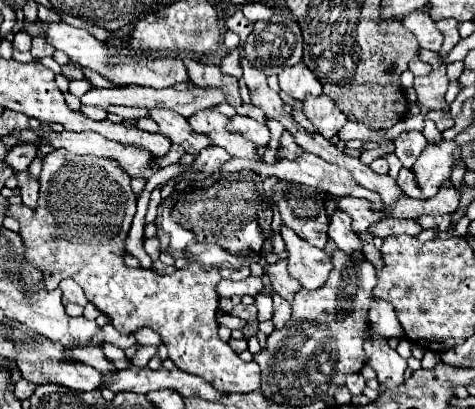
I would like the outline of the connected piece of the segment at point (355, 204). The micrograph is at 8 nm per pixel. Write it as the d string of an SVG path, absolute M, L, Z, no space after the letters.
M342 197L338 201L338 207L342 211L346 211L352 217L352 229L354 233L364 233L368 231L374 223L378 223L382 217L382 213L376 213L370 205L370 201L366 199L356 199L356 197Z

